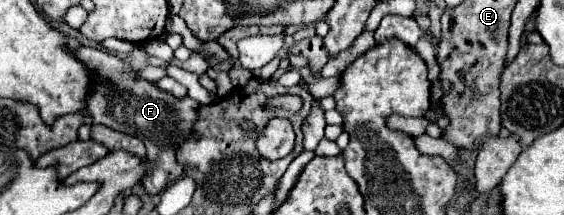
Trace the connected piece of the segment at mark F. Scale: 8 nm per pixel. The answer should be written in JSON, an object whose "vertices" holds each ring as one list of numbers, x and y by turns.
{"vertices":[[80,47,76,53,82,63,86,63,90,69,98,73,96,87,92,95,88,97,88,115,92,123,102,123,114,131,122,131,134,137,148,139,148,173,142,185,146,187,148,193,160,193,164,191,172,181,184,175,184,165,176,161,176,149,190,139,194,121,196,121,196,111,198,111,198,101,184,97,176,99,162,89,158,89,154,83,148,81,138,81,132,65,112,53,92,49,92,47]]}

